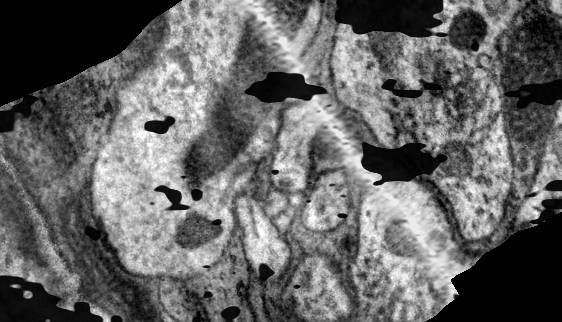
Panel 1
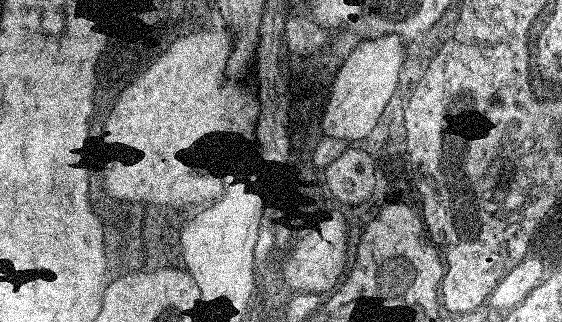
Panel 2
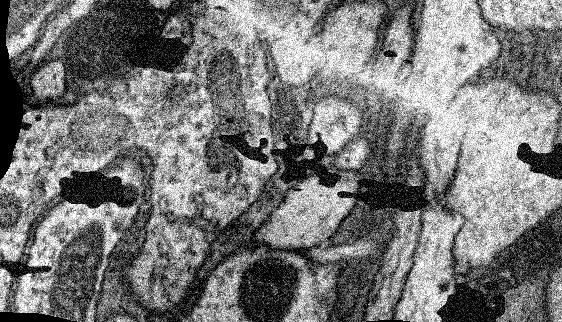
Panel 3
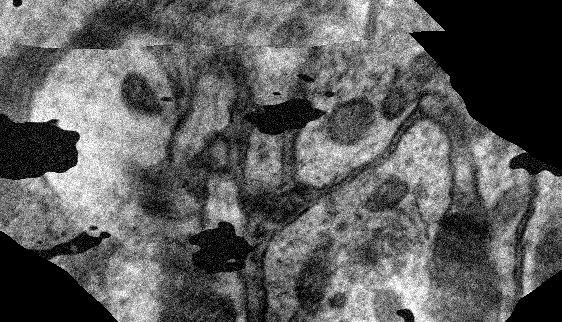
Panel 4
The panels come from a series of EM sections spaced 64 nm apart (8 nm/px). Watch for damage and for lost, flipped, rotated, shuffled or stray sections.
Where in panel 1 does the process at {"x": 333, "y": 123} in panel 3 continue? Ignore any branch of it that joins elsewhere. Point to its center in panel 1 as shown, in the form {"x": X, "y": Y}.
{"x": 326, "y": 206}

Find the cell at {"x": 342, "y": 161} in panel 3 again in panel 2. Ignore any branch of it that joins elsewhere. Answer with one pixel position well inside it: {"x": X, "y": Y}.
{"x": 330, "y": 147}

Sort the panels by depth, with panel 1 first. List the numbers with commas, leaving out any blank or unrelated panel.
1, 4, 2, 3

